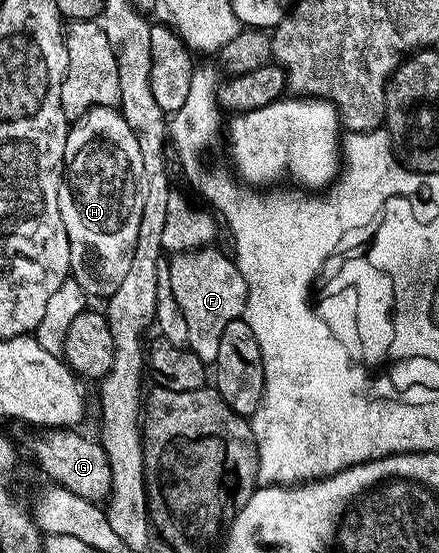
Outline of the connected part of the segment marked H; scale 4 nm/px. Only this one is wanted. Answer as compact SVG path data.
M93 107L70 126L65 146L65 174L61 176L59 209L67 229L71 249L72 278L90 296L109 297L123 282L131 266L132 254L139 237L140 218L143 217L145 189L143 186L142 154L135 134L127 125L120 110L112 107Z

